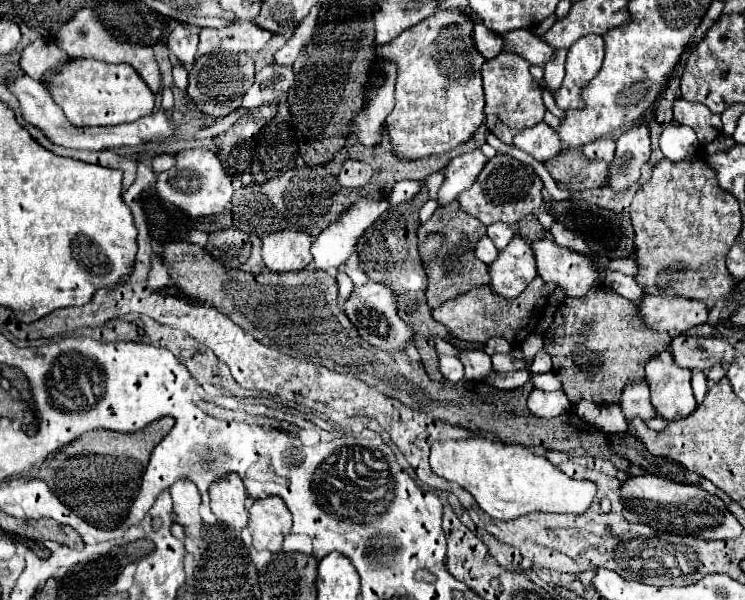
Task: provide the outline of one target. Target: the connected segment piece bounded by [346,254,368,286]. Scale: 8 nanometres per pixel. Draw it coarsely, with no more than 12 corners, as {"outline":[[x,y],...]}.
{"outline":[[354,254],[346,262],[346,274],[354,286],[368,282],[368,276],[358,266],[358,256]]}

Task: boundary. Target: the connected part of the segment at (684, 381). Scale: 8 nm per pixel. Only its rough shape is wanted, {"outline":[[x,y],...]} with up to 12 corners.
{"outline":[[668,350],[646,364],[656,414],[690,416],[698,402],[692,372]]}

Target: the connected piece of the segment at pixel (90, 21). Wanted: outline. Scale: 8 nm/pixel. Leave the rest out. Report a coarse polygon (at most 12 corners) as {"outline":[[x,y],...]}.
{"outline":[[92,8],[78,10],[56,34],[70,58],[126,62],[158,94],[154,50],[120,42]]}

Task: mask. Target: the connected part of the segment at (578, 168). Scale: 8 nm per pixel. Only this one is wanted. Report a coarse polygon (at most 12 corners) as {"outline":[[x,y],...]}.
{"outline":[[572,148],[544,162],[556,182],[600,188],[608,164]]}

